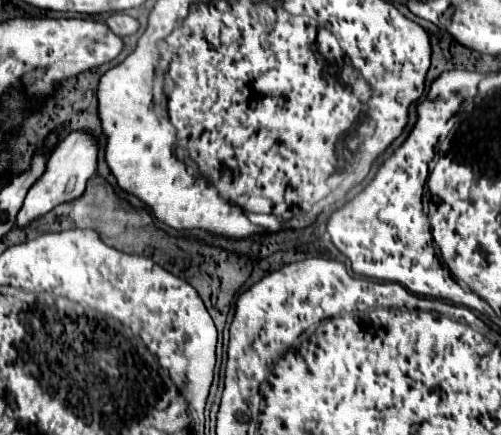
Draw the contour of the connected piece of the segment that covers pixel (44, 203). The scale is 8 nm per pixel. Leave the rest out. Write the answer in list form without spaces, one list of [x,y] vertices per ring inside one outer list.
[[[74,130],[70,132],[58,146],[56,150],[50,154],[48,164],[46,164],[46,172],[40,176],[40,180],[36,180],[36,184],[30,188],[22,210],[18,212],[18,226],[26,226],[30,224],[34,218],[50,212],[54,206],[66,202],[66,200],[74,200],[78,196],[82,196],[88,178],[92,178],[98,170],[98,140],[94,134],[90,134],[88,130]]]

